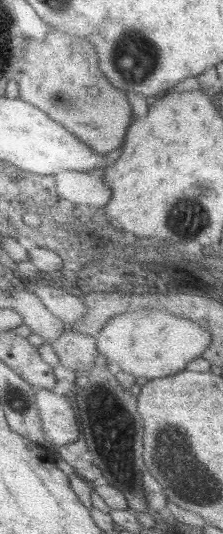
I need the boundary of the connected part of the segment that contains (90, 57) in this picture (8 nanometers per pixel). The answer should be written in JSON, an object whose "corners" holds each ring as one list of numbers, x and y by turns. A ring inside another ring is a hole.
{"corners":[[48,30,42,42,36,42,36,40,28,42,28,50,24,56,24,68,22,68,22,76,18,78,18,86,20,86,20,100,32,104,34,108,42,110,48,118,64,126,68,132,80,138,79,141,84,146,90,146,94,154,108,154,110,150,121,148,126,129,134,119,128,100,124,100,124,94,114,90,108,84,108,80,102,76,102,72,98,70,96,54,92,46,88,46,88,42,84,40,60,34,56,30]]}

